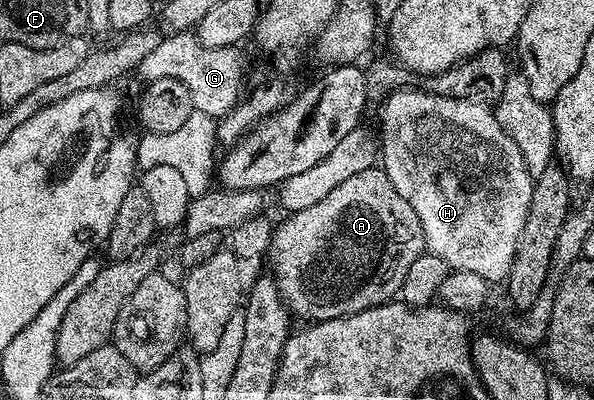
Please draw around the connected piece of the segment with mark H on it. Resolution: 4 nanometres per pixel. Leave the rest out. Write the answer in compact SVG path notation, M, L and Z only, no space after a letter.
M397 88L380 106L379 162L396 191L415 210L428 253L439 256L450 270L476 272L491 284L497 284L500 278L508 279L523 226L527 224L535 181L523 160L523 152L519 152L519 144L503 132L496 113L490 107L488 110L481 100Z

